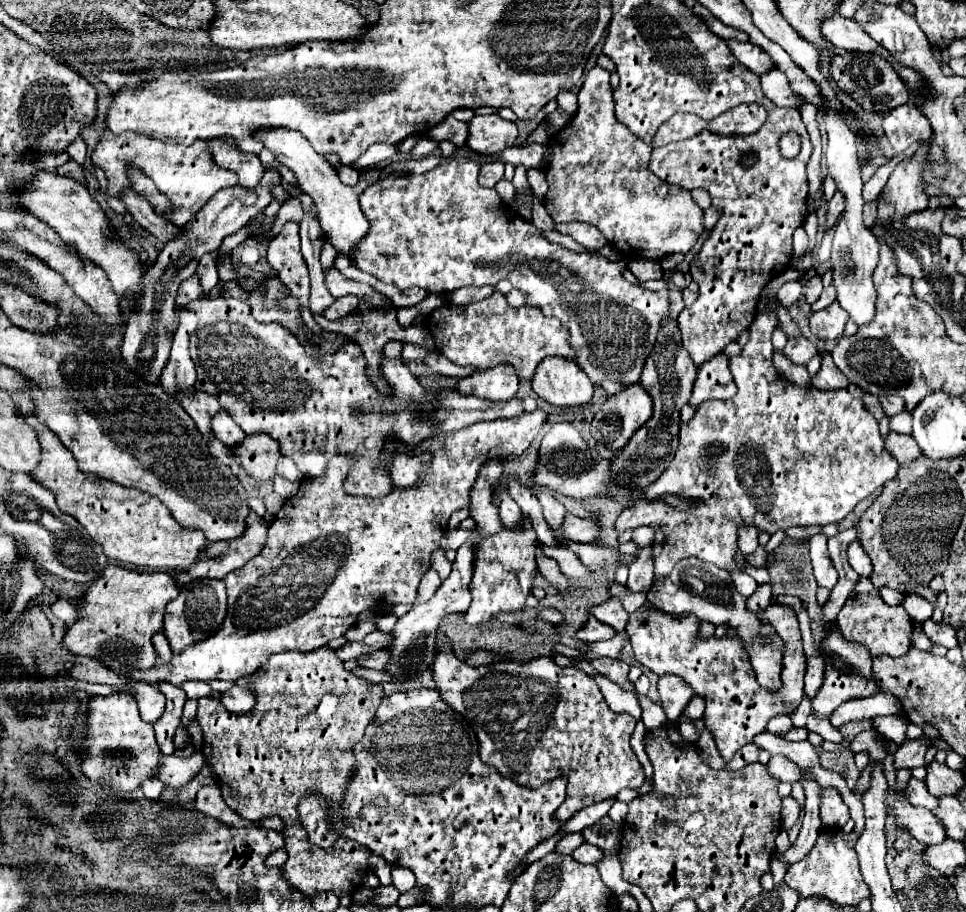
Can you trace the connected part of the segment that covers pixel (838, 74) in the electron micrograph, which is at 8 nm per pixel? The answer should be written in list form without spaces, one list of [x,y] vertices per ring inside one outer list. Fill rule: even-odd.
[[[842,50],[840,54],[830,58],[830,76],[834,78],[836,86],[852,96],[866,112],[888,112],[896,106],[902,106],[910,102],[910,90],[904,82],[900,82],[900,76],[888,64],[886,58],[880,58],[878,54],[870,52],[858,52],[858,50]]]

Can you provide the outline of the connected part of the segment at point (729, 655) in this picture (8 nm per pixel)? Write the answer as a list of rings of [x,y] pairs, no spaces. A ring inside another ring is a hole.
[[[644,604],[636,612],[630,614],[630,620],[624,628],[624,632],[628,634],[628,640],[632,642],[634,656],[642,666],[646,666],[648,670],[652,670],[658,676],[674,674],[674,676],[682,678],[682,682],[688,684],[696,692],[696,696],[704,698],[704,702],[706,702],[706,710],[704,710],[704,716],[702,716],[704,726],[714,736],[716,748],[718,748],[720,756],[726,762],[730,762],[742,746],[750,744],[756,734],[766,732],[766,724],[770,722],[770,718],[774,718],[778,714],[792,714],[800,706],[800,700],[802,700],[804,674],[806,674],[806,656],[804,656],[804,650],[802,650],[802,634],[800,634],[798,618],[796,618],[794,610],[786,604],[768,604],[764,610],[758,610],[758,618],[768,622],[784,642],[784,658],[782,658],[782,672],[780,672],[782,686],[778,690],[768,690],[768,688],[764,688],[756,682],[756,674],[754,674],[752,664],[750,664],[750,654],[746,652],[744,642],[738,636],[702,638],[700,636],[700,620],[694,614],[674,616],[674,614],[666,614],[666,612],[658,610],[652,604]]]

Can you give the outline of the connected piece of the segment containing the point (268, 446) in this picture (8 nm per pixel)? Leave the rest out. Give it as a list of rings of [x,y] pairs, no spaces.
[[[248,434],[240,444],[230,446],[230,456],[240,460],[240,466],[256,480],[264,482],[274,478],[276,462],[282,456],[280,446],[268,434]]]

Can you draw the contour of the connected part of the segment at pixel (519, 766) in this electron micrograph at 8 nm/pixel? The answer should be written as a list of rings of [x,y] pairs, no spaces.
[[[442,638],[438,646],[440,652],[432,664],[436,688],[442,702],[446,702],[452,710],[468,720],[480,744],[480,760],[488,766],[494,766],[504,778],[510,778],[528,788],[538,788],[540,784],[562,776],[566,778],[566,800],[556,810],[554,820],[566,822],[578,810],[594,802],[614,798],[624,788],[638,790],[646,782],[642,764],[628,744],[634,732],[634,724],[640,720],[638,700],[632,692],[626,692],[606,680],[588,661],[574,660],[577,668],[562,668],[552,658],[544,656],[530,662],[494,662],[488,666],[472,668],[452,654],[452,642],[448,638]]]

